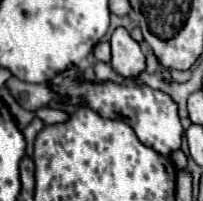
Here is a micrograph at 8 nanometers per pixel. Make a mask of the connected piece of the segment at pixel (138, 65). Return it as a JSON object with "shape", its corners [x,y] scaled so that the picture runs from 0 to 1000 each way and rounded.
{"shape":[[[586,134],[547,174],[557,343],[606,383],[685,383],[714,353],[714,274],[626,144]]]}

